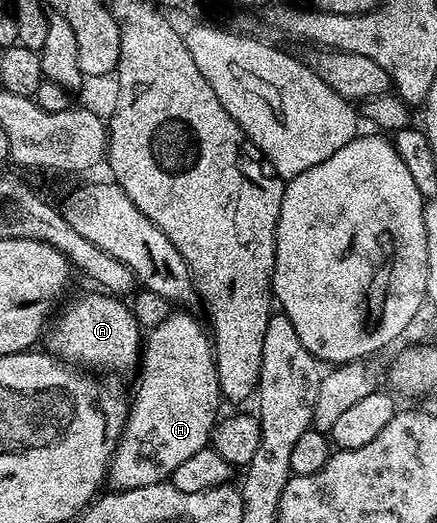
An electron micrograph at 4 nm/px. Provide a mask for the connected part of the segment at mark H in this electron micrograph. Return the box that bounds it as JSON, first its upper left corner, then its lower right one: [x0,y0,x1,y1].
[107,310,221,492]

